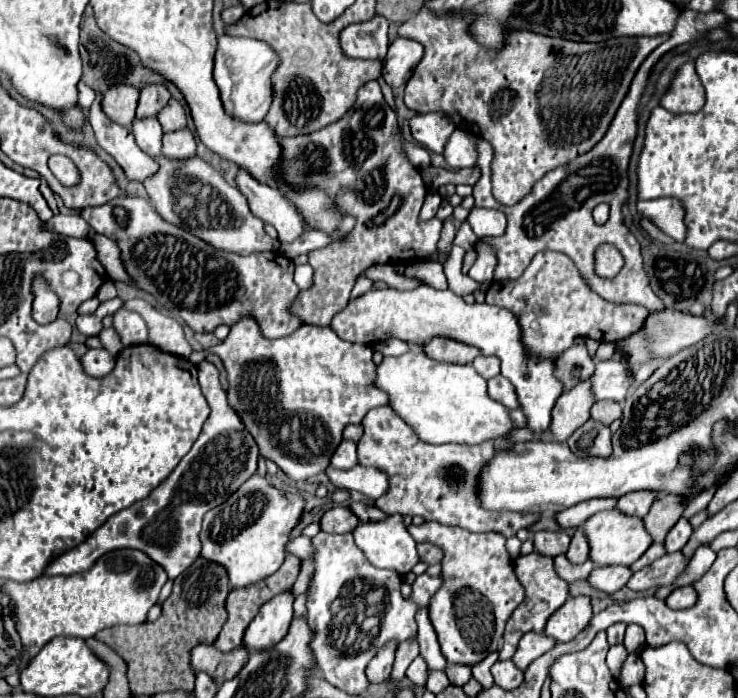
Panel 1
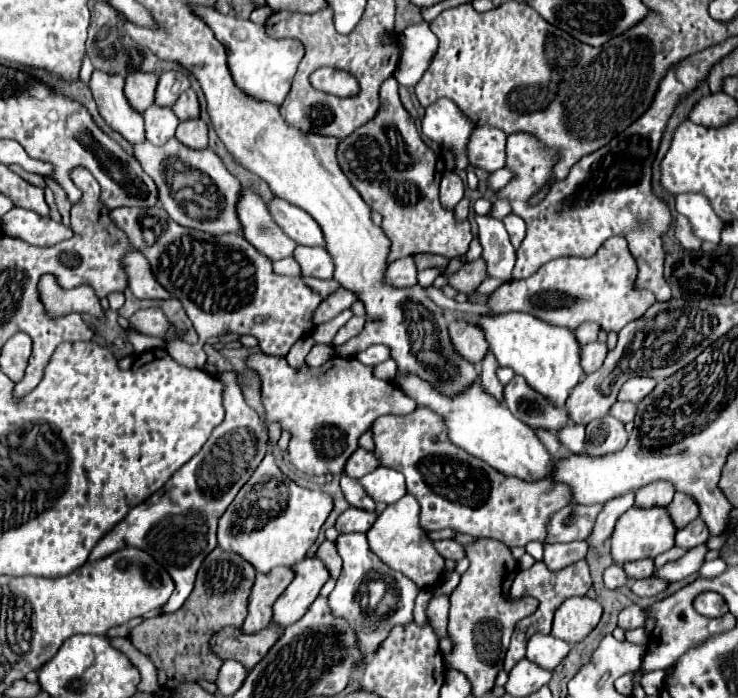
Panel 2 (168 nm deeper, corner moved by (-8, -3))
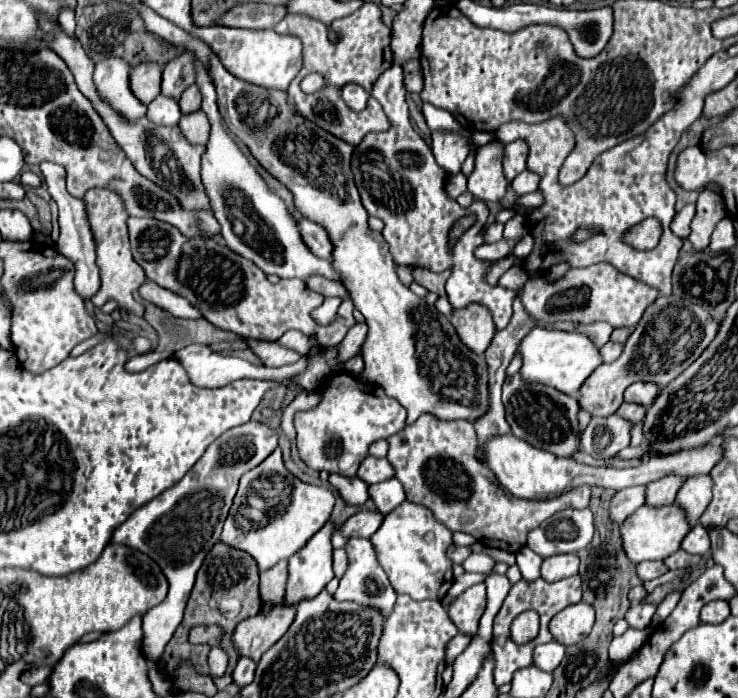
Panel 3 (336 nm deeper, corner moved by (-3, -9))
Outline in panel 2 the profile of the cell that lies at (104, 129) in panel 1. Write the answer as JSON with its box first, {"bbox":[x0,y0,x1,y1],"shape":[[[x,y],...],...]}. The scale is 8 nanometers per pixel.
{"bbox":[89,71,145,145],"shape":[[[93,71],[89,81],[89,89],[97,101],[101,117],[111,129],[119,131],[131,145],[135,145],[137,141],[145,141],[143,113],[129,105],[123,85],[125,79],[121,75],[109,75],[105,71]]]}

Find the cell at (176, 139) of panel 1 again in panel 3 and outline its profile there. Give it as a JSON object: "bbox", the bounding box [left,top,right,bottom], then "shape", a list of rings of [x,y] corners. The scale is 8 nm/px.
{"bbox":[178,109,210,145],"shape":[[[202,109],[182,115],[178,127],[180,127],[182,135],[188,137],[188,143],[192,143],[192,145],[206,145],[208,143],[210,123],[208,123],[208,117]]]}

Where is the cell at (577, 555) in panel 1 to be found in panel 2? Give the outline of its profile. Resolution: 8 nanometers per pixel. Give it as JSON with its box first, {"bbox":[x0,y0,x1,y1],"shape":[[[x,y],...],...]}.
{"bbox":[587,493,635,545],"shape":[[[625,493],[615,497],[613,501],[607,501],[601,509],[601,513],[597,515],[597,523],[593,529],[593,535],[587,539],[589,545],[603,545],[605,539],[611,537],[617,519],[635,505],[635,493]]]}

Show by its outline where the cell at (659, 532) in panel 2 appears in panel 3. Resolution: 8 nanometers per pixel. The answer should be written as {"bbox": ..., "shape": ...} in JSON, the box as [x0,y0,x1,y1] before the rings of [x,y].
{"bbox":[620,505,690,563],"shape":[[[642,505],[638,511],[634,511],[622,525],[620,525],[620,537],[624,553],[632,563],[640,561],[658,561],[666,559],[674,551],[680,549],[680,541],[690,531],[686,523],[686,515],[678,505],[666,505],[666,507],[648,507]]]}

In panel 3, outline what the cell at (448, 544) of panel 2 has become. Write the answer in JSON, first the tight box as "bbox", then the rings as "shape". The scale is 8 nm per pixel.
{"bbox":[446,545,470,563],"shape":[[[450,545],[448,551],[446,551],[446,555],[448,555],[448,559],[452,563],[462,563],[470,555],[470,549],[468,547],[458,547],[458,545]]]}

